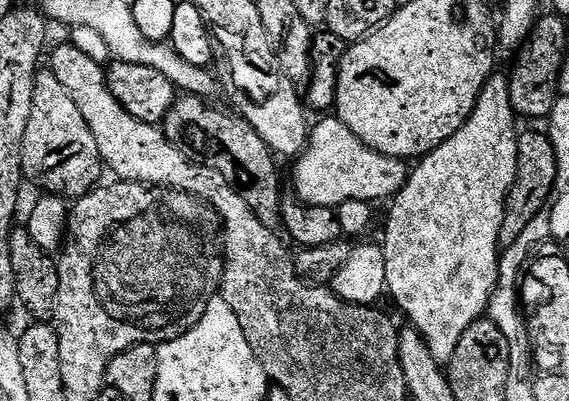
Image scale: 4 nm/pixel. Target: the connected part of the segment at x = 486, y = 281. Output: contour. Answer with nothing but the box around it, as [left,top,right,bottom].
[383,72,520,363]

